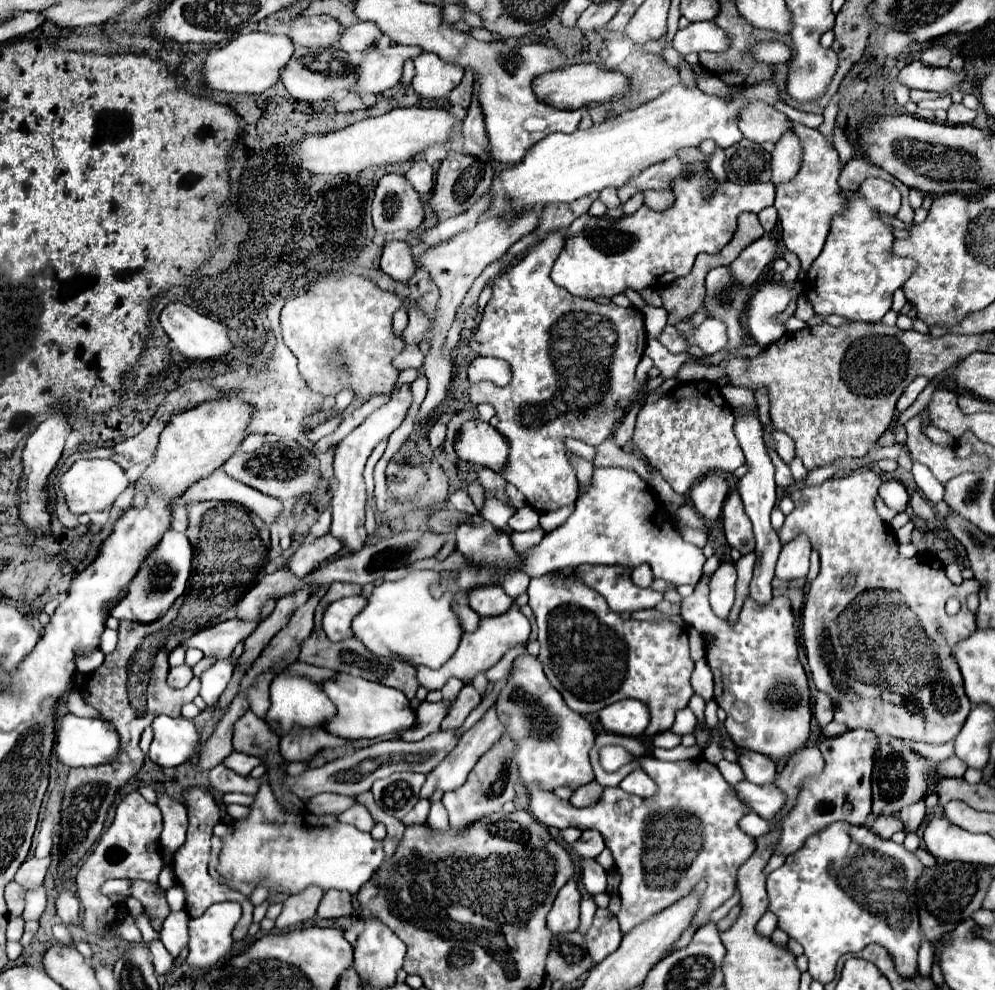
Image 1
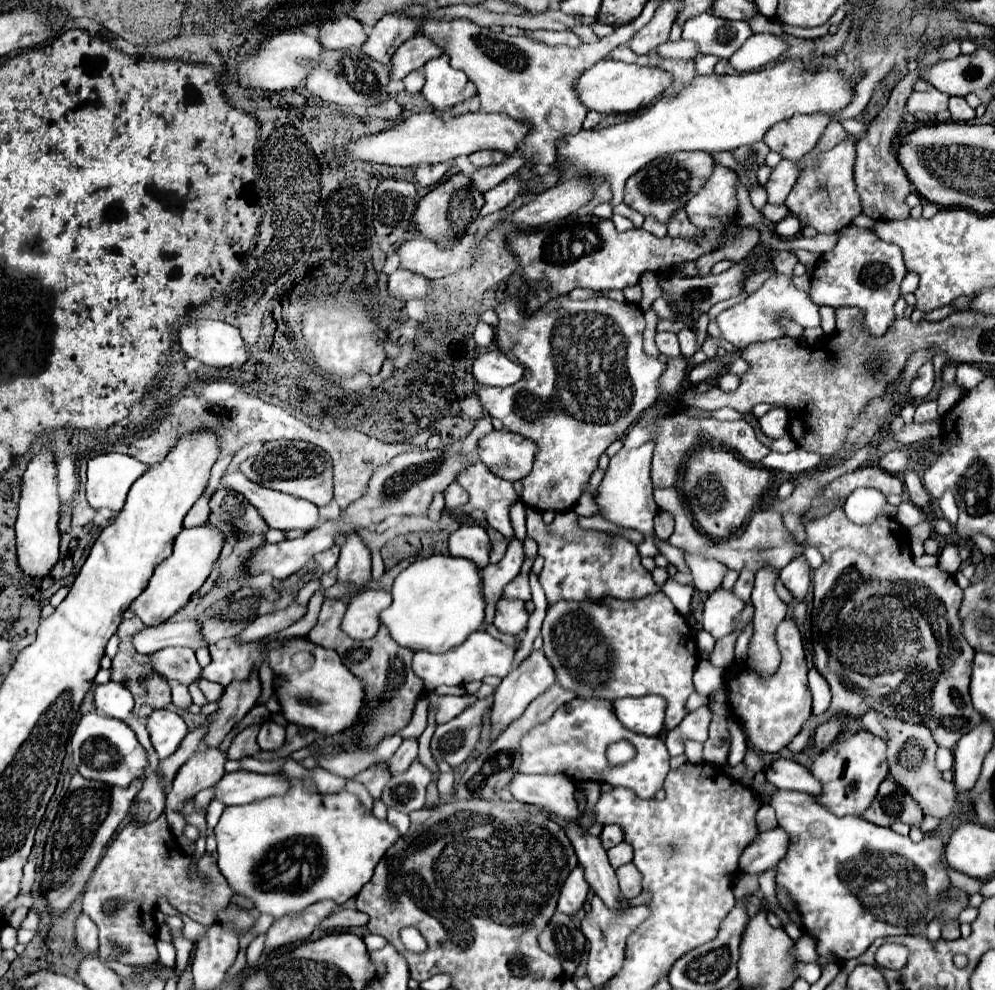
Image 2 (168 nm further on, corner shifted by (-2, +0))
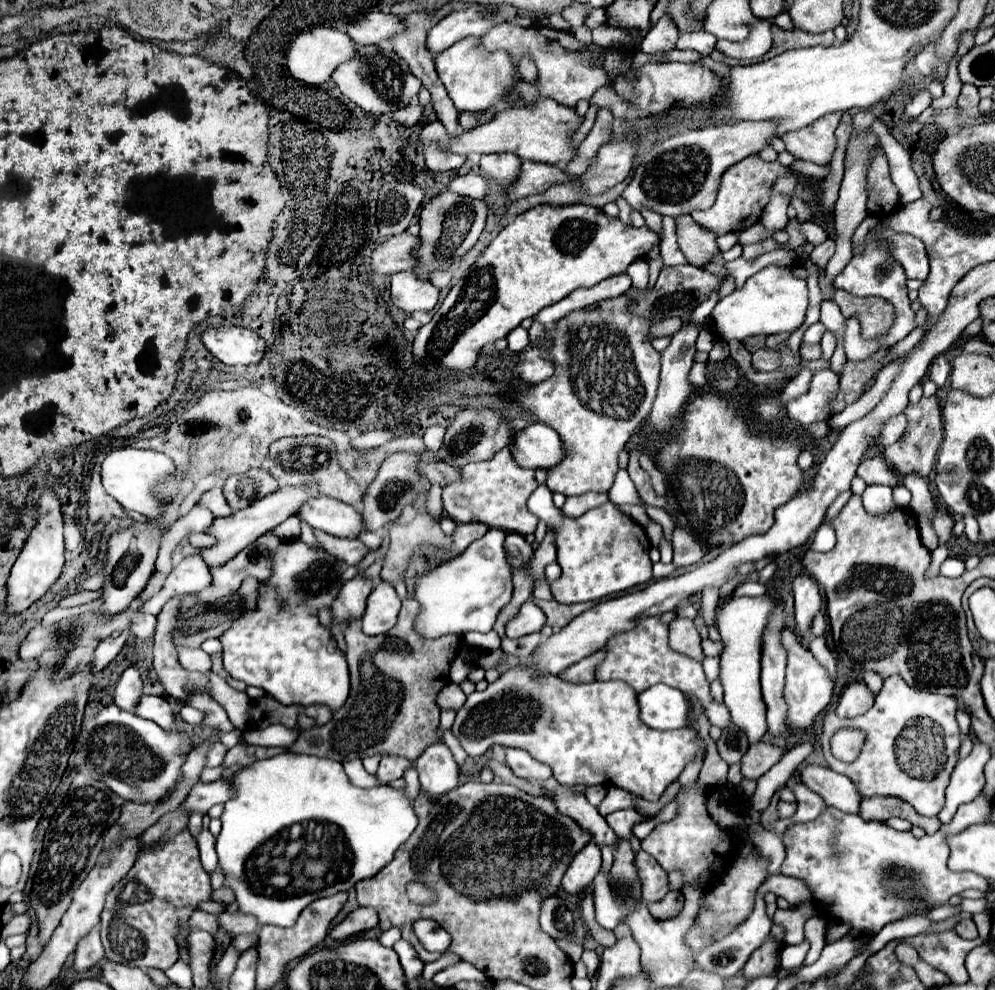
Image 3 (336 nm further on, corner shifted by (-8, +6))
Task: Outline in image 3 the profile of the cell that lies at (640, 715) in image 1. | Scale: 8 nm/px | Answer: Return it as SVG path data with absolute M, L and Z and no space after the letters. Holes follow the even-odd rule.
M665 684L647 688L637 696L639 718L643 724L657 730L675 730L687 724L689 704L685 696Z

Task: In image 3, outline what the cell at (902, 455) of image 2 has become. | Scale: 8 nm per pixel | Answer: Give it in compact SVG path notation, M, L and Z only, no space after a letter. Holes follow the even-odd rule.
M937 396L931 398L921 398L917 404L909 404L905 408L905 416L907 416L907 432L901 436L899 442L891 444L885 448L885 458L887 462L899 472L899 474L911 474L917 472L921 476L929 476L933 464L935 464L935 456L937 450L943 442L943 420L941 420L941 406Z

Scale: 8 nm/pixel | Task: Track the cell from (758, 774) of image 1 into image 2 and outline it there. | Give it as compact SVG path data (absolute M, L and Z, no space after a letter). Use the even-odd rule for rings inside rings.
M775 760L771 768L765 772L769 784L775 784L779 790L797 790L809 792L813 796L821 796L821 782L813 778L811 770L793 760Z

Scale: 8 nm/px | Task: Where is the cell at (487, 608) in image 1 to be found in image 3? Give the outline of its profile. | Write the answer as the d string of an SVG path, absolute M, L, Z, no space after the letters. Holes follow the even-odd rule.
M527 600L527 602L519 608L515 620L511 618L511 620L507 622L505 634L507 634L509 638L519 638L519 636L525 636L525 634L531 634L531 632L539 632L543 624L545 624L543 612L541 612L531 600Z

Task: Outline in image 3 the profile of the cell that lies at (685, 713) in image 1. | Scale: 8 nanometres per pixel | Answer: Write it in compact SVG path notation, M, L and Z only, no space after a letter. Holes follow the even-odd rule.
M719 656L717 658L705 658L703 660L703 668L705 668L707 680L713 682L719 676Z

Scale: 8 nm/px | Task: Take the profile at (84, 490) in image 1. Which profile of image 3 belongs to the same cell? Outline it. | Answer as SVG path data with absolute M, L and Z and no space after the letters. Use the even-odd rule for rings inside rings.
M117 448L109 452L101 464L101 484L109 496L113 496L129 512L137 512L147 518L155 518L163 512L163 502L151 494L155 482L175 476L175 464L169 456L155 450L137 450L137 448Z

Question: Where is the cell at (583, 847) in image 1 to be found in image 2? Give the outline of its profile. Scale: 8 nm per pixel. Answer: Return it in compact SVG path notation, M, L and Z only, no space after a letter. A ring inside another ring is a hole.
M607 824L601 832L601 842L603 846L609 850L613 846L617 846L619 842L623 842L623 834L621 834L621 828L617 824Z

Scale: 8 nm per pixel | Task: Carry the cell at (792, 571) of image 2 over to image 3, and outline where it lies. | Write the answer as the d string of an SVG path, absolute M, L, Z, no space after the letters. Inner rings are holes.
M799 574L793 580L793 596L795 596L795 622L797 632L803 636L809 632L813 616L821 608L821 594L817 582L809 574Z

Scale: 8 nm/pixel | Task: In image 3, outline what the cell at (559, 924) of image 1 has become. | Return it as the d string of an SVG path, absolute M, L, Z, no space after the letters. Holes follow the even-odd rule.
M587 844L579 856L569 864L565 876L563 876L563 890L567 894L581 894L587 886L591 886L593 878L599 874L601 868L601 852L595 848L595 844Z

